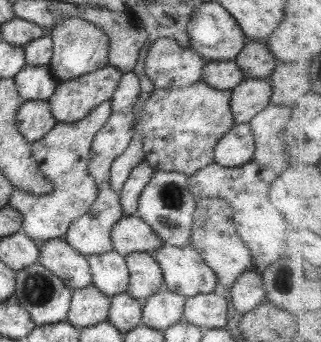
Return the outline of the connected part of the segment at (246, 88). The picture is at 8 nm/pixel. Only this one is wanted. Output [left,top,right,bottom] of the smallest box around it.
[229,78,271,124]

